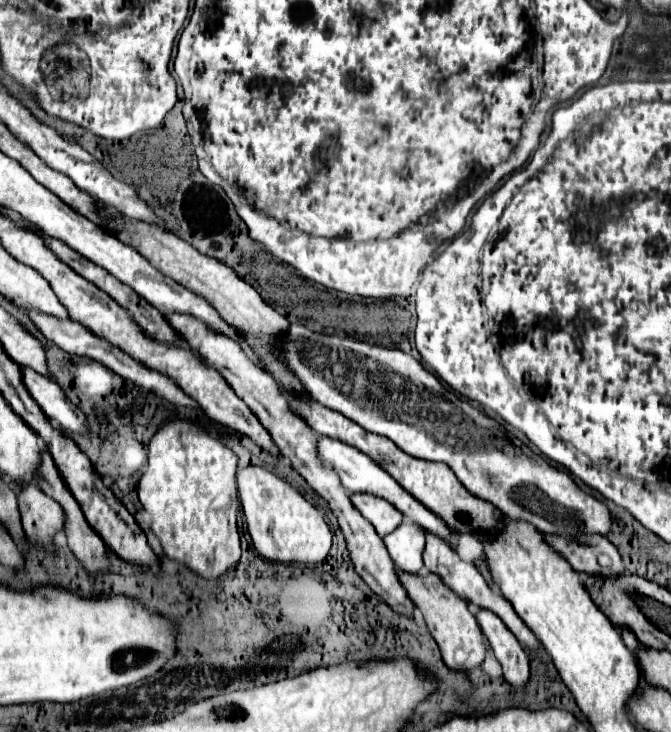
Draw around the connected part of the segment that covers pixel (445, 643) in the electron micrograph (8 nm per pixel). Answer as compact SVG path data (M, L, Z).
M398 570L398 576L400 576L404 590L408 592L408 598L422 612L432 638L440 646L440 652L442 652L446 666L452 668L452 670L474 670L474 668L478 668L484 662L488 646L484 642L482 630L480 630L474 614L468 610L468 604L458 594L454 594L446 584L442 584L442 580L432 572L408 574L408 572Z

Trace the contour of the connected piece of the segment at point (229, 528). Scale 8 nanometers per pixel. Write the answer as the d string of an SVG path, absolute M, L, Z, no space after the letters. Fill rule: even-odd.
M168 420L148 444L148 466L138 482L138 498L144 510L152 516L152 532L162 542L164 552L192 568L204 578L218 578L228 566L240 560L240 534L238 534L238 488L236 488L238 456L224 446L218 436L202 430L188 420Z

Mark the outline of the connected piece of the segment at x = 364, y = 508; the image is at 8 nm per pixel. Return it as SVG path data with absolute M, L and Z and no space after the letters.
M352 494L352 504L360 510L360 514L374 526L378 536L386 536L388 532L394 532L404 516L392 508L384 498L372 496L372 494Z

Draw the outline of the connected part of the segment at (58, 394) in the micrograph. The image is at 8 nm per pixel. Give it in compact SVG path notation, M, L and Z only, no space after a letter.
M22 368L22 374L24 388L28 388L32 400L36 400L36 404L54 424L58 424L62 430L74 430L80 434L88 430L82 410L64 396L62 388L52 378L32 372L32 368Z

